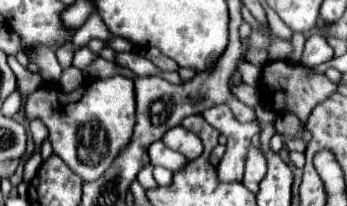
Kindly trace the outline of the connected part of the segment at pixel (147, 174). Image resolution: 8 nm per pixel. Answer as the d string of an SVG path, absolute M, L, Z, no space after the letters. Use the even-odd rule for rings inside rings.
M147 164L147 166L137 174L137 180L141 182L141 186L143 186L145 190L155 188L155 186L157 186L157 182L153 180L153 164Z

